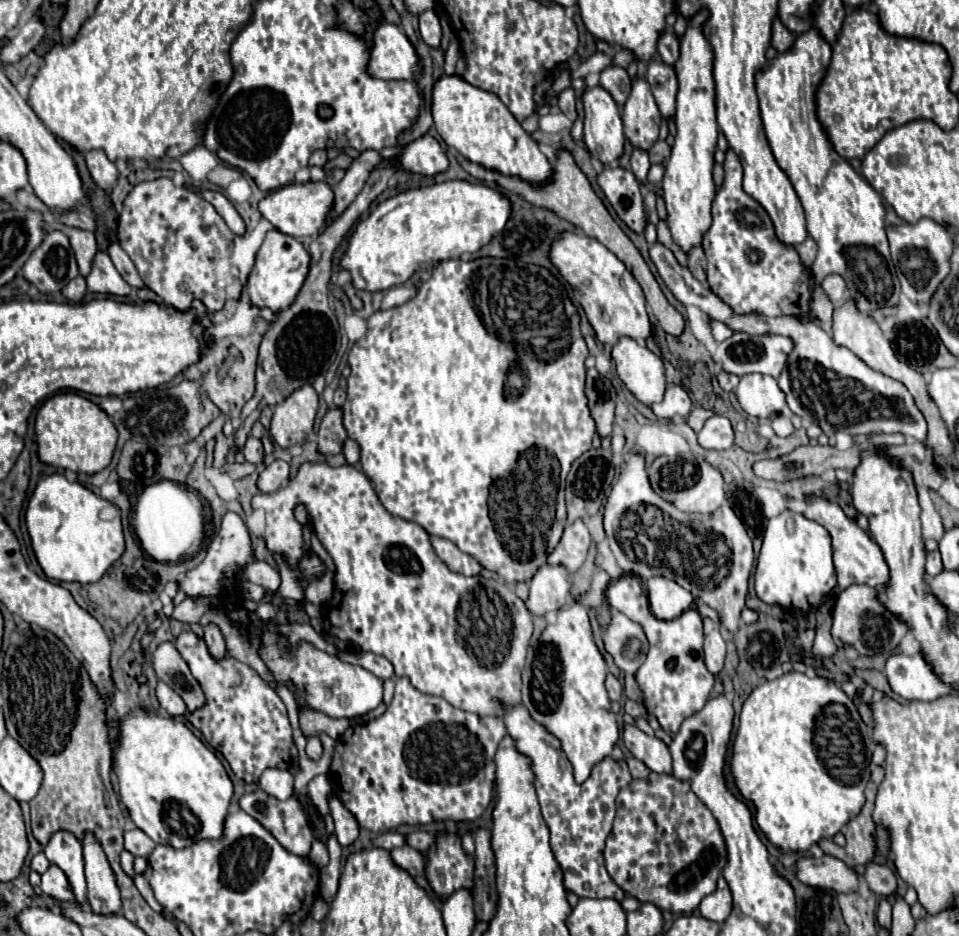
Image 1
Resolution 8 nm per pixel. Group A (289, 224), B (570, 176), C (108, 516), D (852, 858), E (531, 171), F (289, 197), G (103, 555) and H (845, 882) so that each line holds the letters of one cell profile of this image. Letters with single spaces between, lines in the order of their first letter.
A F
B
C G
D
E
H

